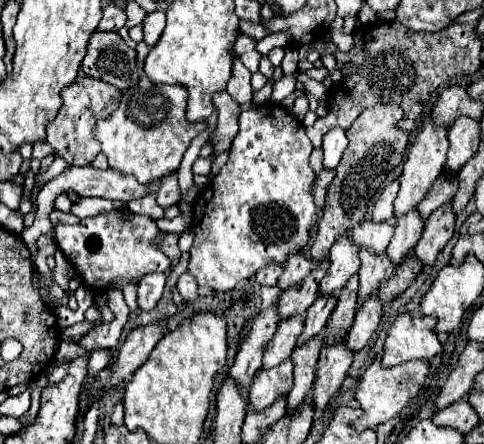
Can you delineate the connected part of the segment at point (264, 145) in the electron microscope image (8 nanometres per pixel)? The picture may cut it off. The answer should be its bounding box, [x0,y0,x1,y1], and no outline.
[188,105,318,291]

